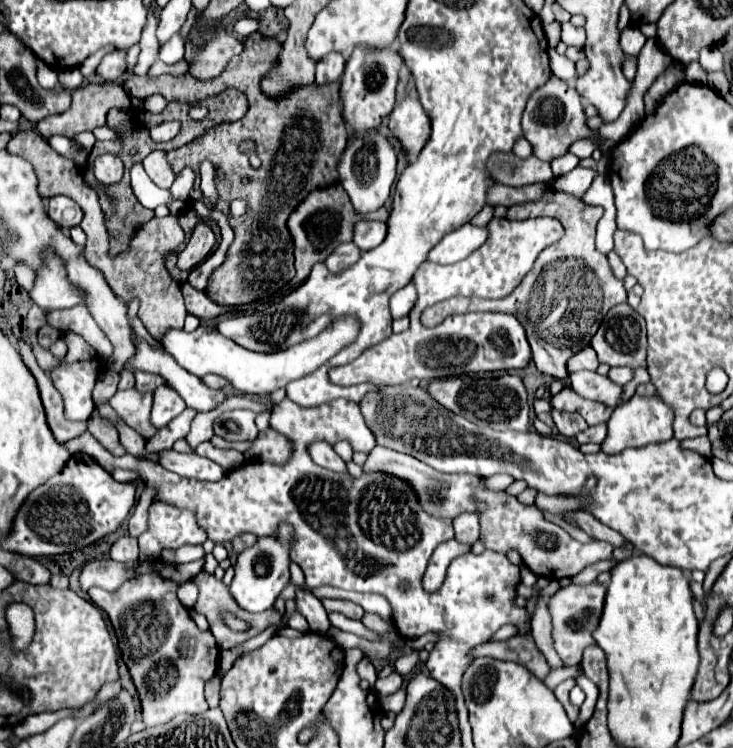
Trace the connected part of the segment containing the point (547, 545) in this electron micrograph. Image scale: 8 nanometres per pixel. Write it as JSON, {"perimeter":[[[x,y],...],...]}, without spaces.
{"perimeter":[[[375,447],[371,453],[369,453],[369,457],[367,457],[367,461],[365,461],[365,467],[363,467],[363,471],[365,473],[371,473],[371,471],[375,471],[375,473],[385,473],[385,475],[393,475],[393,477],[399,477],[399,479],[403,479],[403,481],[407,481],[413,489],[415,489],[415,493],[417,493],[417,497],[419,497],[419,501],[421,501],[421,505],[423,505],[423,509],[431,515],[431,517],[447,517],[447,519],[455,519],[455,517],[459,517],[461,513],[479,513],[479,525],[481,525],[481,543],[485,545],[485,549],[491,549],[491,551],[497,551],[497,553],[507,553],[507,551],[511,551],[511,549],[515,549],[519,555],[521,555],[521,559],[523,559],[523,563],[535,573],[535,575],[539,575],[539,577],[547,577],[547,579],[563,579],[563,577],[575,577],[579,571],[583,571],[587,565],[593,565],[593,563],[597,563],[597,561],[601,561],[601,559],[611,559],[613,557],[613,545],[611,543],[605,543],[605,541],[591,541],[591,543],[579,543],[579,541],[575,541],[563,527],[559,527],[559,525],[555,525],[555,523],[551,523],[551,521],[547,521],[543,515],[541,515],[541,511],[535,507],[535,505],[523,505],[523,503],[519,503],[513,495],[507,495],[505,491],[499,491],[499,493],[495,493],[495,491],[491,491],[491,489],[487,489],[485,485],[483,485],[483,479],[481,477],[475,477],[475,475],[469,475],[469,473],[455,473],[455,475],[439,475],[435,469],[431,469],[429,465],[423,465],[419,459],[413,459],[411,455],[403,455],[403,453],[397,453],[397,451],[391,451],[391,449],[385,449],[385,447]]]}

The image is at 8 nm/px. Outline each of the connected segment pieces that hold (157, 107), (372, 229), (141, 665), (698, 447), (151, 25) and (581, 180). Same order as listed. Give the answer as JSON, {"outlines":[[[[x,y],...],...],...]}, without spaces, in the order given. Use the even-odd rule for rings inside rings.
{"outlines":[[[[151,95],[145,99],[145,111],[149,111],[149,113],[161,113],[165,109],[165,105],[167,105],[167,101],[163,95]]],[[[359,221],[353,231],[353,243],[361,249],[373,249],[377,247],[387,233],[387,225],[383,221]]],[[[143,573],[143,577],[133,577],[125,581],[115,593],[109,593],[101,587],[91,587],[87,591],[91,601],[109,615],[109,621],[115,629],[117,645],[121,649],[123,661],[133,677],[133,683],[141,699],[141,717],[143,717],[145,727],[163,725],[179,713],[199,715],[207,711],[203,689],[205,689],[205,683],[217,671],[219,647],[215,643],[215,637],[211,633],[199,631],[193,617],[189,615],[189,609],[185,609],[179,603],[177,587],[179,585],[175,585],[175,581],[163,581],[163,577],[155,577],[155,573]]],[[[707,435],[701,437],[695,437],[695,439],[687,439],[681,443],[683,449],[689,449],[689,451],[695,451],[707,459],[712,457],[712,445]]],[[[149,11],[149,21],[141,33],[141,41],[139,41],[139,47],[141,47],[141,55],[139,55],[139,63],[137,67],[133,69],[133,73],[137,75],[145,75],[147,69],[157,61],[157,37],[155,37],[155,31],[157,31],[157,19],[153,15],[153,11]]],[[[577,165],[573,171],[569,171],[567,175],[559,177],[557,183],[553,185],[553,189],[567,191],[567,193],[571,193],[575,197],[581,197],[589,189],[589,185],[591,185],[595,175],[597,175],[595,169],[585,169],[585,167]]]]}

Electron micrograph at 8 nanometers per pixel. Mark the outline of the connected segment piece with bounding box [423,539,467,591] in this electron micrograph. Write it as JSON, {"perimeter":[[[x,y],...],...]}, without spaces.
{"perimeter":[[[455,539],[441,543],[435,549],[435,553],[433,553],[433,557],[427,565],[427,571],[425,571],[425,577],[423,577],[423,587],[427,591],[437,591],[441,587],[443,579],[445,579],[445,571],[449,567],[449,563],[463,553],[467,553],[467,545],[461,545]]]}

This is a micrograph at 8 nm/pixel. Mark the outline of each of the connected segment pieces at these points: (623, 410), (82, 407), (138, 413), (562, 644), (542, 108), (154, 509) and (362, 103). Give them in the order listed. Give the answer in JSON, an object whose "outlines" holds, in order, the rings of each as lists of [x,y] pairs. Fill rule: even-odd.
{"outlines":[[[[633,397],[629,403],[619,405],[609,423],[609,435],[601,443],[601,451],[617,455],[627,447],[645,447],[649,443],[663,443],[673,437],[673,409],[661,401],[661,397]]],[[[101,359],[63,363],[51,371],[53,385],[63,397],[65,417],[69,421],[87,421],[93,411],[91,391],[101,371]]],[[[125,389],[117,391],[111,397],[111,407],[117,411],[117,415],[145,439],[151,438],[157,430],[149,423],[151,415],[151,393],[139,393],[137,389]]],[[[587,583],[587,585],[569,585],[565,589],[559,589],[551,599],[549,599],[549,611],[553,617],[553,639],[555,639],[555,649],[563,661],[563,665],[579,665],[583,649],[593,641],[591,633],[595,631],[601,611],[603,611],[603,601],[605,601],[605,585],[601,583]]],[[[551,77],[539,91],[535,91],[527,103],[523,113],[523,135],[533,147],[533,155],[543,161],[551,161],[563,153],[567,153],[569,145],[577,139],[591,139],[597,133],[587,129],[585,111],[581,103],[581,95],[569,87],[565,81]]],[[[154,501],[149,509],[149,529],[139,535],[141,561],[159,559],[163,549],[177,549],[187,543],[205,543],[207,535],[197,527],[195,517],[173,505]]],[[[357,47],[347,65],[345,65],[345,73],[341,77],[341,115],[345,119],[345,125],[353,131],[353,133],[361,133],[361,131],[369,131],[381,125],[381,121],[391,113],[393,105],[395,105],[395,85],[397,85],[397,73],[403,65],[403,59],[399,57],[397,51],[371,51],[371,49],[363,49]]]]}

